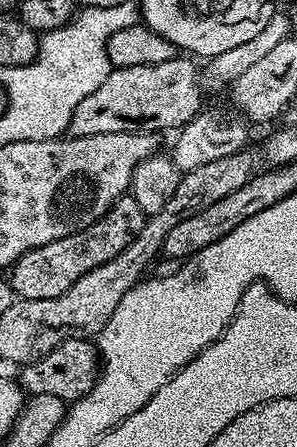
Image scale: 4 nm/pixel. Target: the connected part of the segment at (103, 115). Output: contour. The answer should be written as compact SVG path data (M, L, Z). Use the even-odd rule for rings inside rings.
M175 55L164 63L145 65L144 67L111 68L108 79L87 95L81 103L76 103L76 111L72 113L68 130L71 137L87 137L88 135L112 135L113 133L157 133L165 134L165 129L177 131L186 125L199 113L203 112L200 69L193 65L195 62L186 55Z

